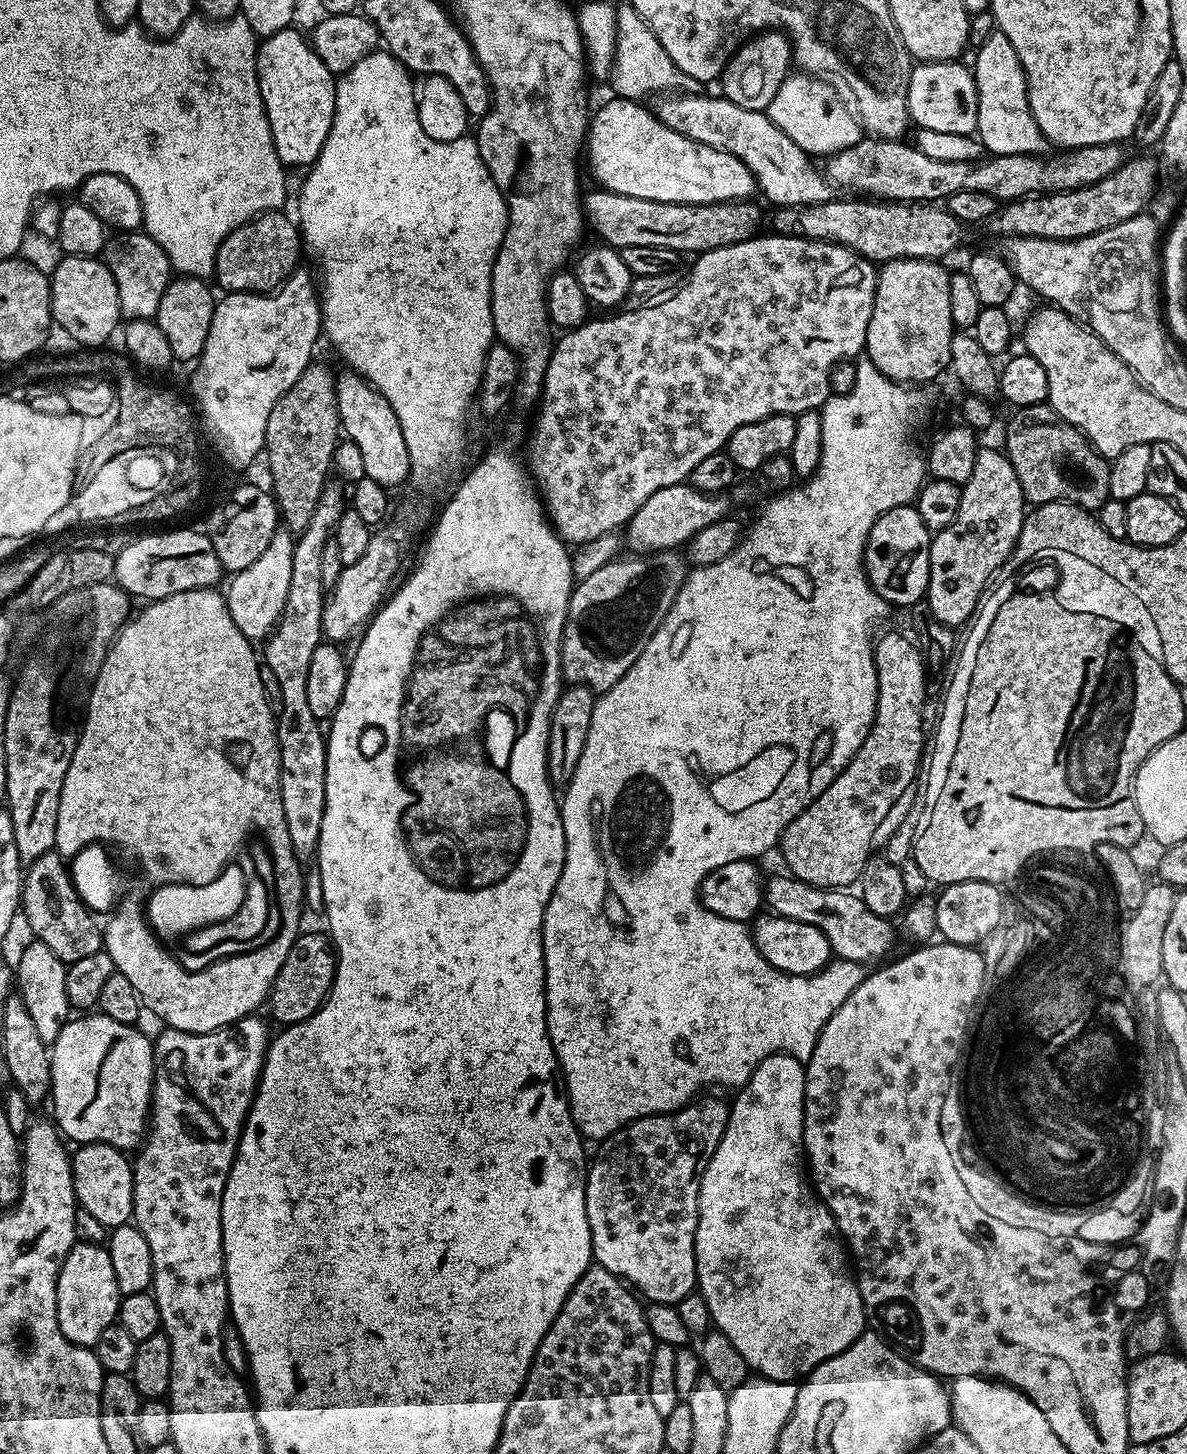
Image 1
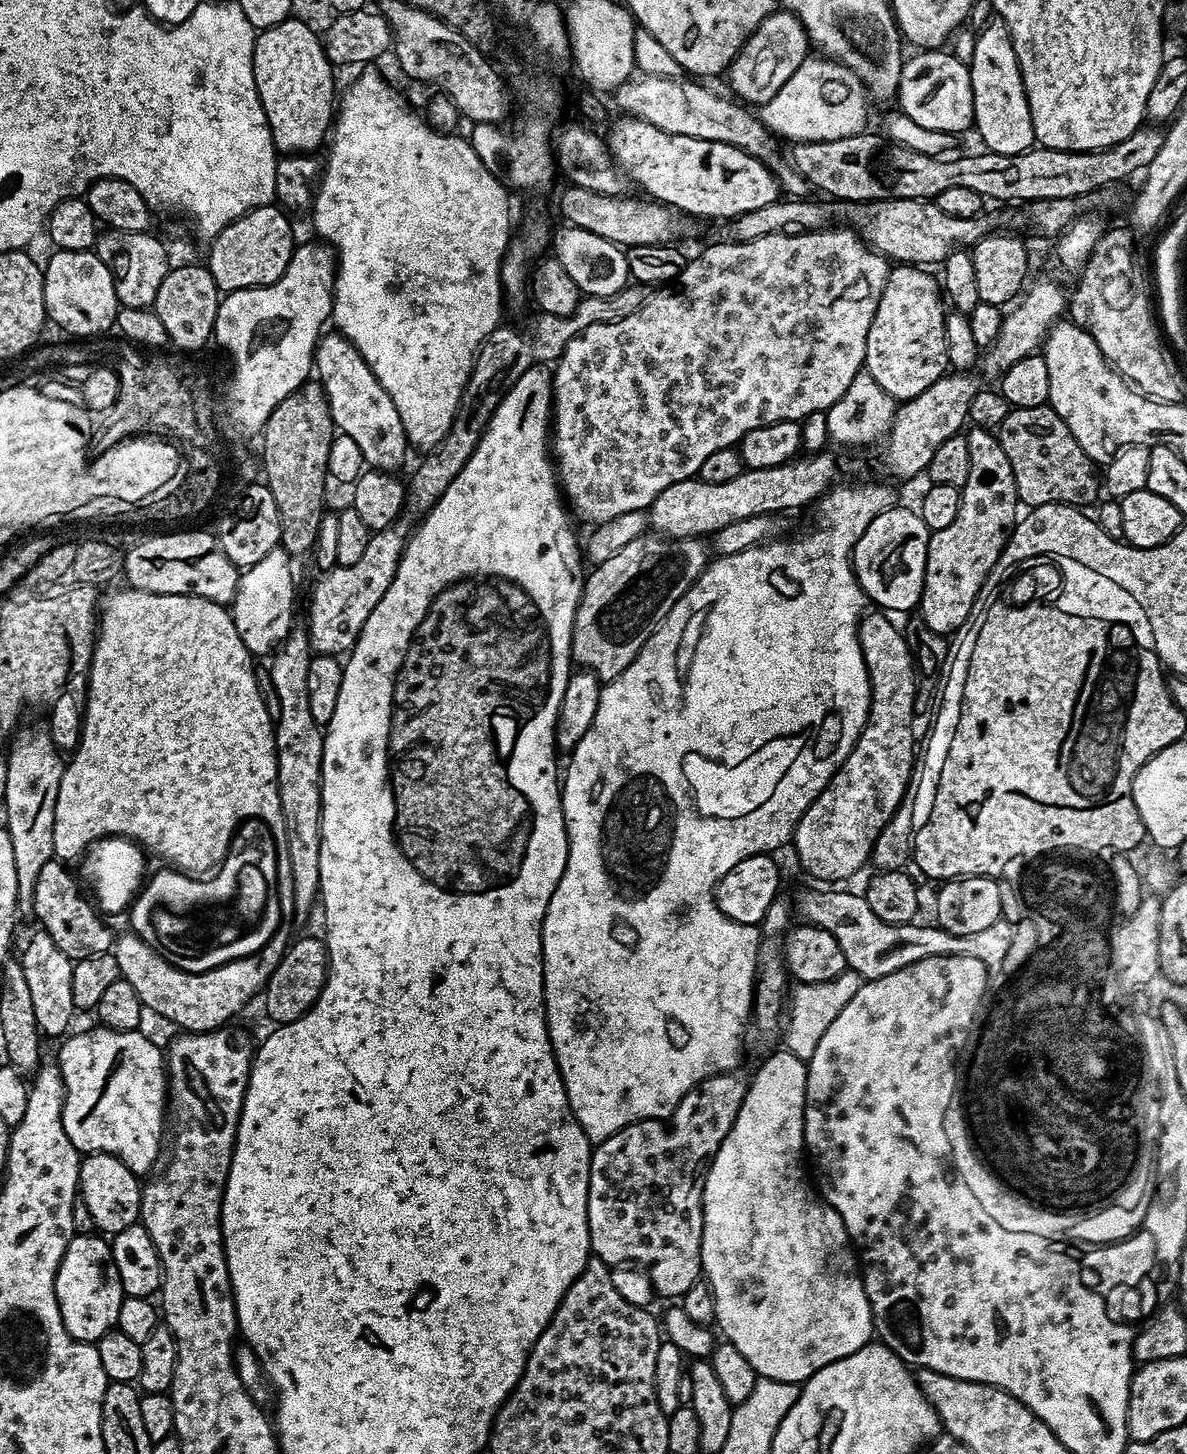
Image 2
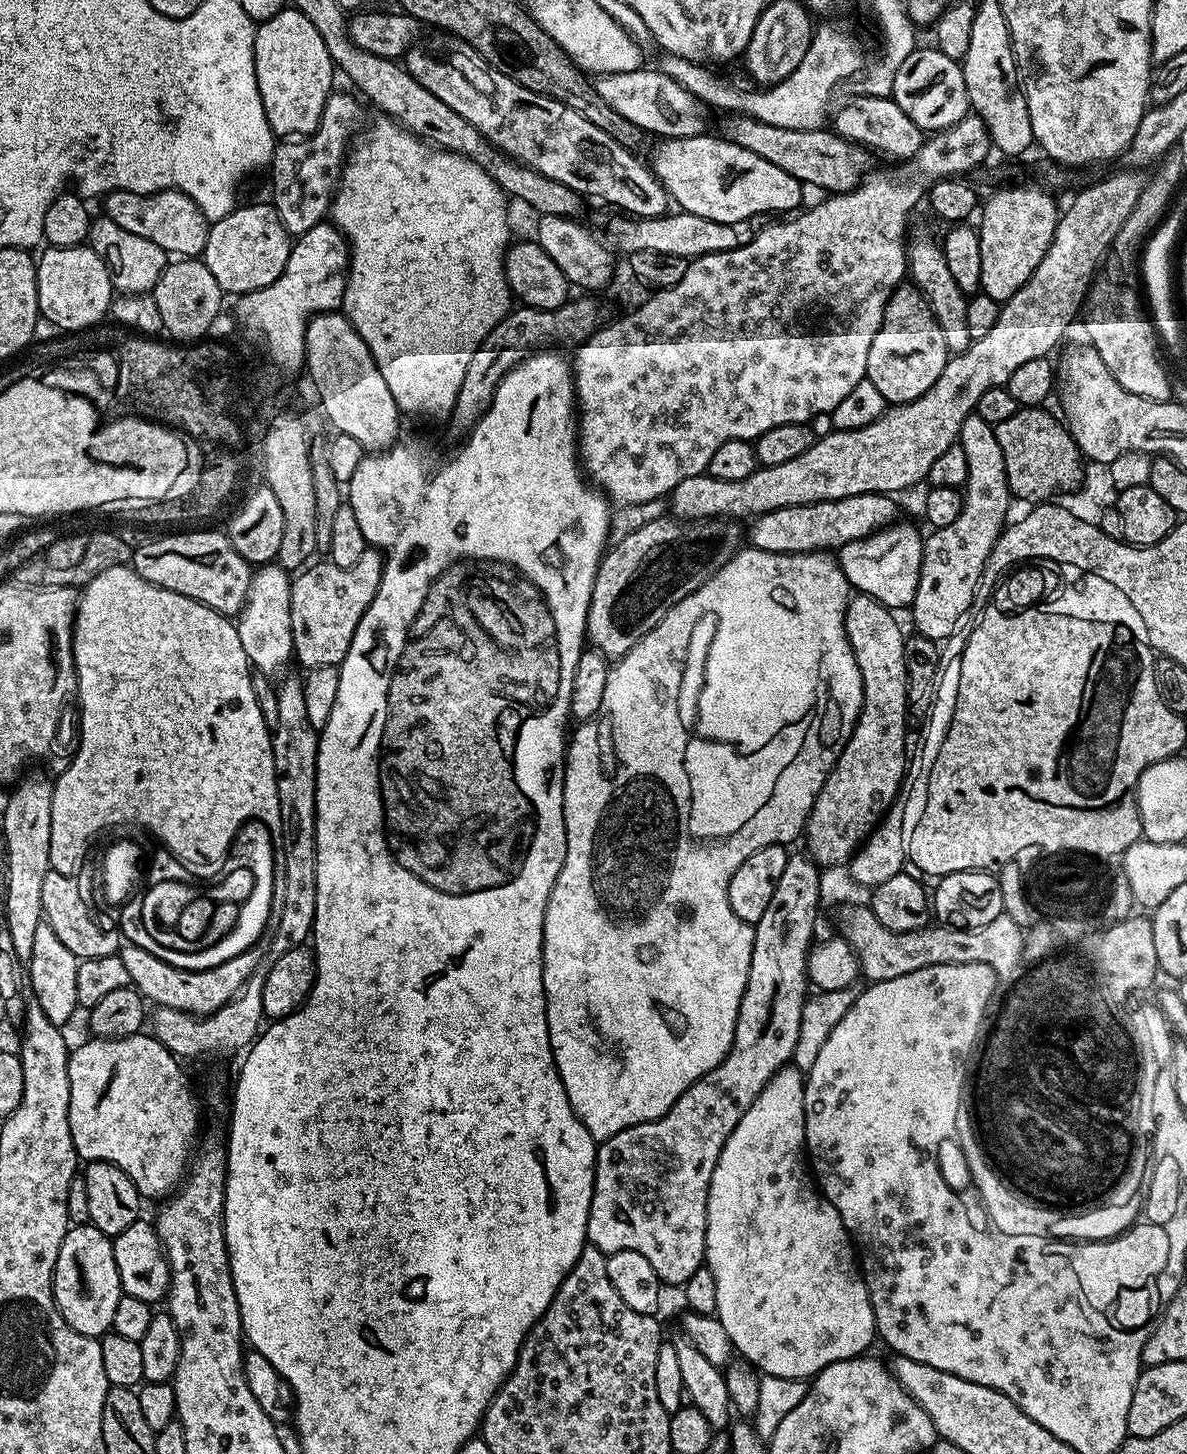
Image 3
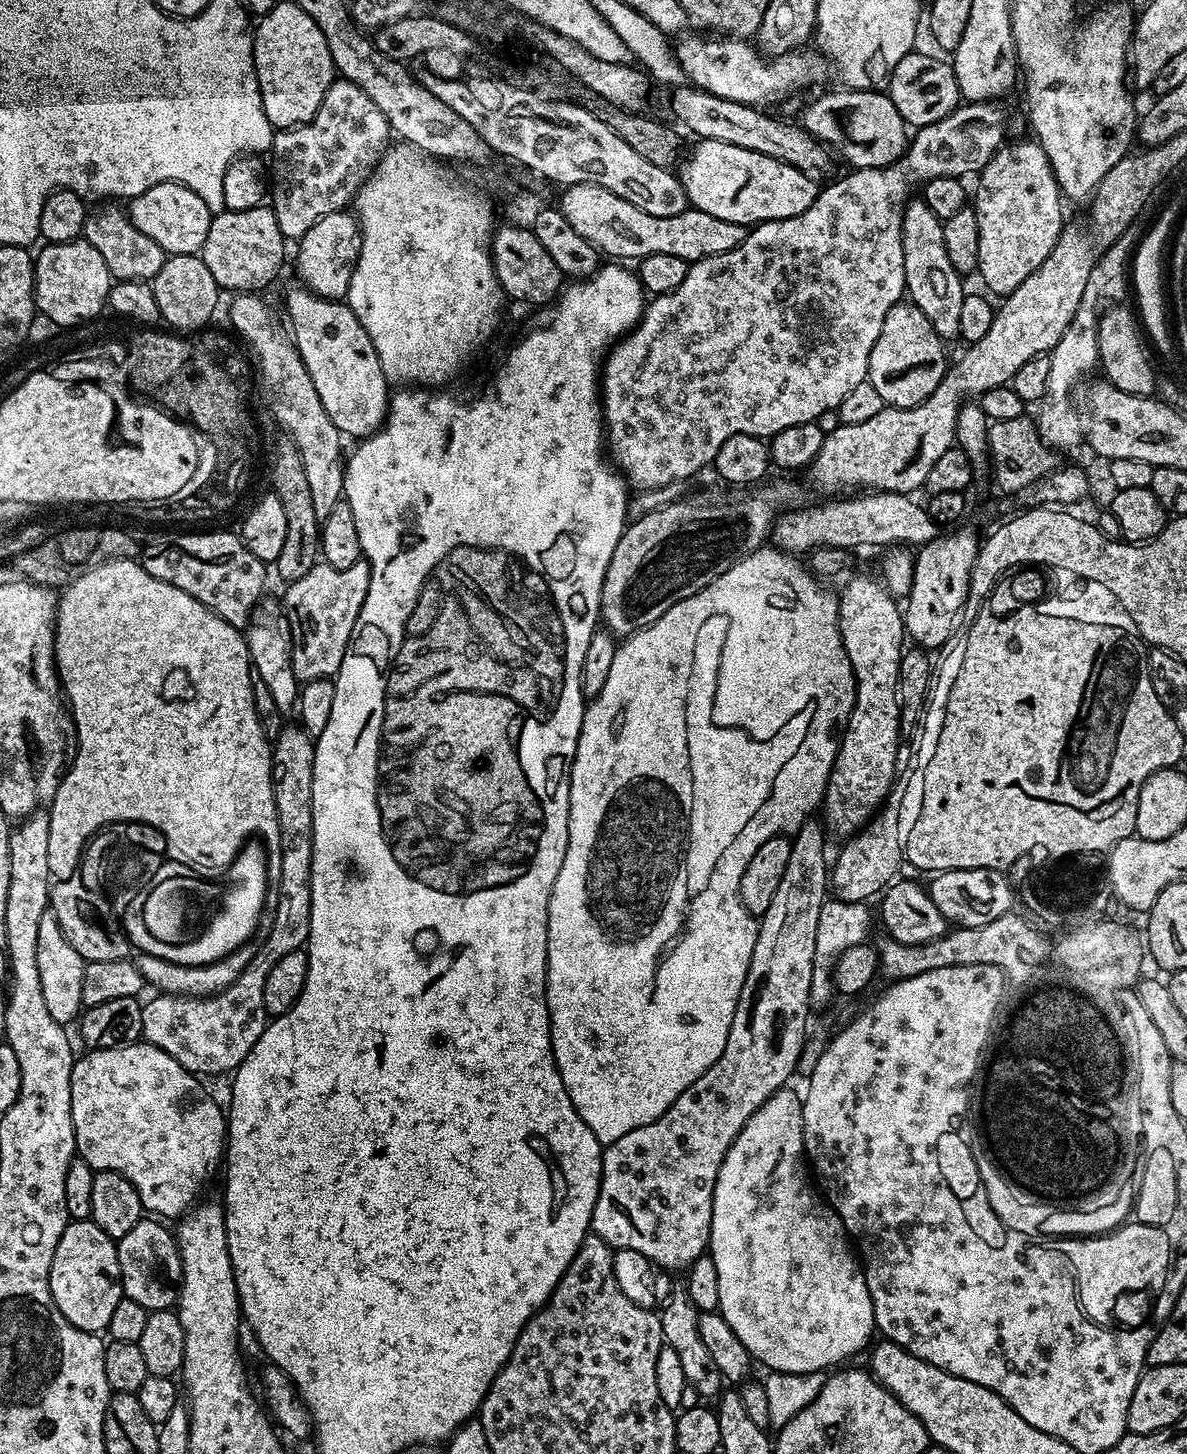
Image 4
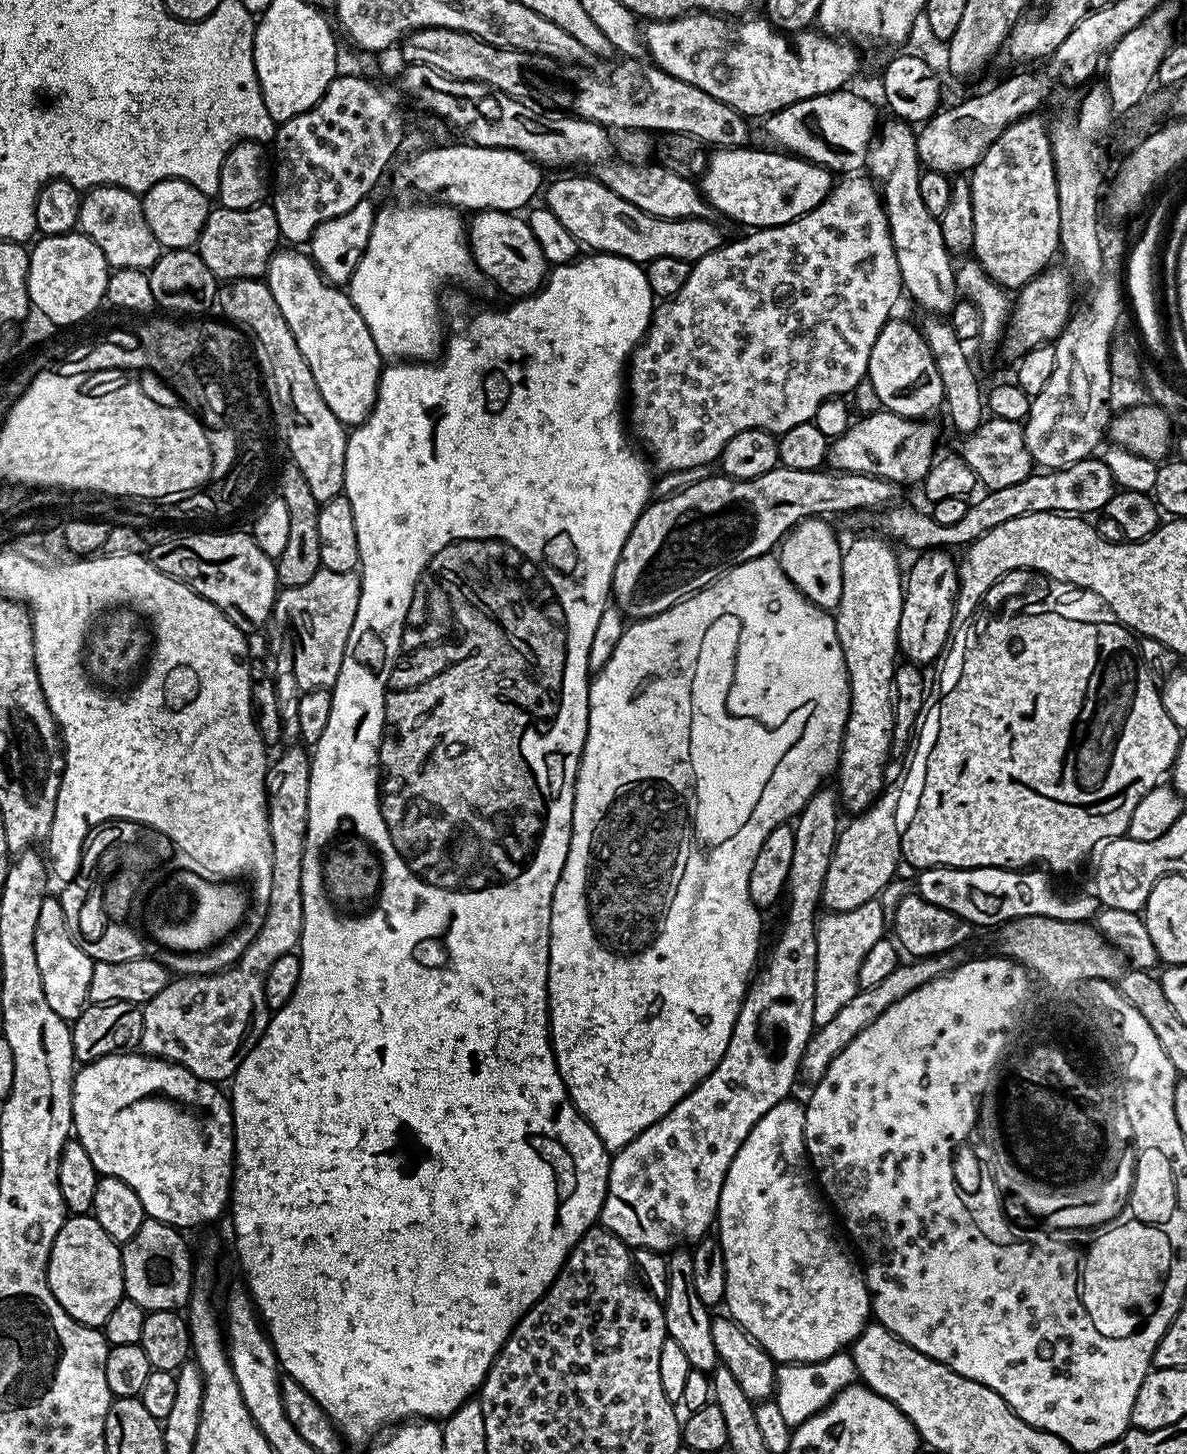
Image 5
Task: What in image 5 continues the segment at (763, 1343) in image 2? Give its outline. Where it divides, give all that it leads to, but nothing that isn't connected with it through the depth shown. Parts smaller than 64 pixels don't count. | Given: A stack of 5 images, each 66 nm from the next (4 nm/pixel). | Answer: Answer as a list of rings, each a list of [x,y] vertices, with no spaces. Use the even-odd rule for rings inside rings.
[[[789,1098],[778,1102],[778,1106],[774,1106],[774,1110],[769,1110],[767,1114],[762,1114],[762,1118],[758,1118],[758,1122],[754,1126],[754,1130],[750,1130],[746,1142],[742,1142],[738,1154],[734,1154],[734,1162],[730,1162],[730,1170],[726,1170],[726,1182],[722,1182],[714,1225],[715,1231],[720,1231],[718,1239],[726,1262],[724,1304],[727,1315],[735,1320],[738,1326],[742,1326],[742,1330],[746,1330],[746,1334],[750,1338],[754,1338],[754,1342],[758,1342],[758,1346],[762,1346],[762,1350],[766,1350],[766,1354],[770,1354],[777,1365],[817,1364],[834,1354],[845,1351],[860,1337],[861,1330],[869,1324],[872,1310],[872,1300],[868,1297],[868,1287],[864,1281],[861,1265],[854,1259],[851,1251],[848,1253],[844,1249],[845,1241],[838,1231],[837,1221],[834,1219],[829,1205],[822,1199],[821,1193],[810,1175],[810,1157],[804,1145],[804,1110],[805,1105],[801,1101],[799,1104],[796,1098]]]

